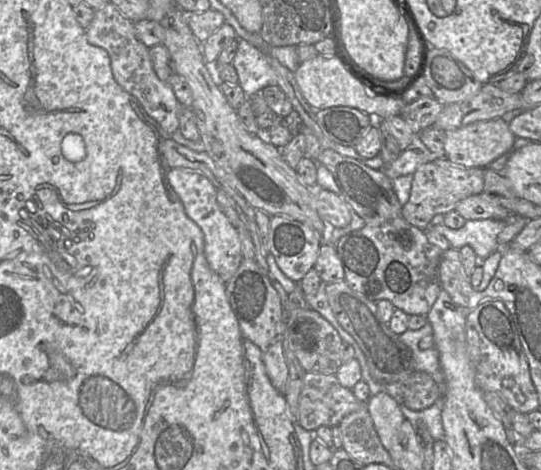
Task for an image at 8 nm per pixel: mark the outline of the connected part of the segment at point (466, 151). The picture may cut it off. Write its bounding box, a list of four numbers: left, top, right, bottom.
[444,117,516,168]

